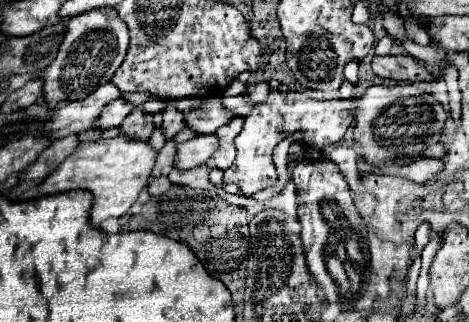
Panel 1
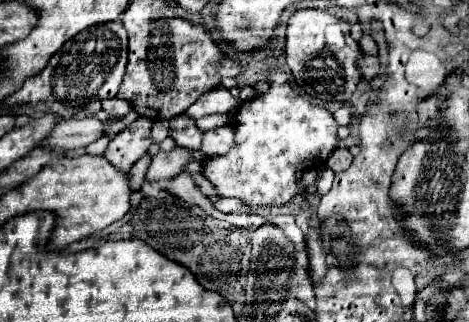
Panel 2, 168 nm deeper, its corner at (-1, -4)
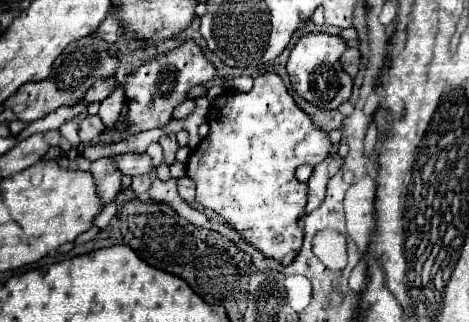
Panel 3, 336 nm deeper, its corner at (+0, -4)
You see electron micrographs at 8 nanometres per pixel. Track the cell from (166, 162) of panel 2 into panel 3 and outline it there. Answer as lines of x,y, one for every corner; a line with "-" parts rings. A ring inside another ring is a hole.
118,154
114,156
114,166
116,170
120,170
120,174
124,176
142,176
142,174
150,174
150,156
148,154

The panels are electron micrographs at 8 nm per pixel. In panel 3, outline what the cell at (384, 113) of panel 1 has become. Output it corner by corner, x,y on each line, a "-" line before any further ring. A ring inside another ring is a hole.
272,72
258,76
250,92
226,90
220,94
210,106
208,124
208,136
192,150
186,162
186,176
196,184
196,202
218,212
224,224
234,228
242,240
252,244
264,258
272,258
282,266
292,264
302,248
304,230
300,226
300,216
304,214
308,192
308,185
296,179
295,171
302,164
320,164
328,156
328,134
314,126
310,116
296,106
282,78

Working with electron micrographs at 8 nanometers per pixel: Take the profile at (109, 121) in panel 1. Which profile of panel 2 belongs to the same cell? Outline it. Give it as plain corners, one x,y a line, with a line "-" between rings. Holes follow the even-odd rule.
95,116
83,118
83,120
63,120
57,124
57,130
53,130
53,134
45,140
47,146
51,148
63,148
63,150
71,150
71,148
85,148
91,142
99,140
105,134
105,128
111,122
123,120
123,116
113,116
109,122
101,122

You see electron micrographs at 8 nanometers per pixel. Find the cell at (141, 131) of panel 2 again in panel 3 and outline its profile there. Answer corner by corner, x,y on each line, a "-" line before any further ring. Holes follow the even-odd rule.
100,158
96,162
92,162
92,176
96,182
96,192
100,198
100,204
106,206
110,204
116,194
120,192
120,180
122,174
112,166
112,158

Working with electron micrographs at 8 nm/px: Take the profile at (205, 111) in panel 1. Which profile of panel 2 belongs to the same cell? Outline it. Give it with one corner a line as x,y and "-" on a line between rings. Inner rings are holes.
179,114
177,118
169,120
169,128
171,128
171,136
175,138
177,146
183,148
191,148
191,150
199,150
201,148
201,140
205,136
205,132
201,128
197,128
195,120
189,118
187,114

